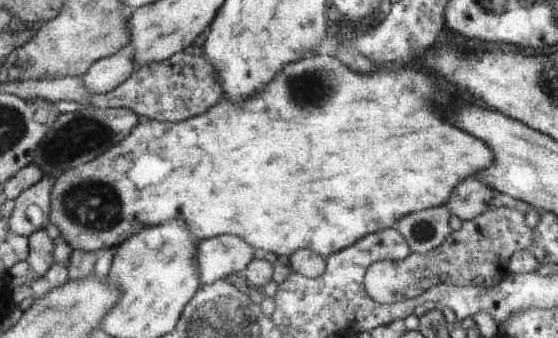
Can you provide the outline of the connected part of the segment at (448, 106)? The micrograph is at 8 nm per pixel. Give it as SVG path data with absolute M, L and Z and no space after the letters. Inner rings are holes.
M319 54L305 55L304 58L295 62L291 62L287 67L283 67L283 71L277 75L267 87L263 87L261 91L257 91L253 97L247 97L245 101L241 103L231 103L229 98L219 101L214 107L211 107L207 112L199 116L191 117L190 119L184 120L183 122L167 122L165 120L159 122L156 120L149 120L142 118L139 123L134 127L134 130L130 132L122 141L123 143L117 143L115 146L111 147L111 151L105 151L103 155L99 155L98 158L93 159L91 162L85 163L74 169L65 171L64 174L61 174L59 178L54 181L54 185L50 194L50 209L48 210L49 222L55 226L59 232L61 232L61 237L73 248L73 250L83 250L86 252L96 251L100 252L105 248L118 248L122 246L124 242L127 242L127 239L137 236L142 230L145 230L149 227L163 226L163 223L171 221L171 219L181 219L184 223L187 223L186 227L188 231L193 235L197 240L205 240L208 238L215 238L224 234L235 235L239 237L242 241L245 241L250 245L251 248L263 249L263 251L271 252L277 254L277 256L287 256L288 258L291 255L294 255L299 250L313 251L313 253L321 255L323 258L337 254L339 251L346 250L347 247L354 246L356 242L362 238L366 238L367 235L379 232L383 229L394 228L397 226L397 222L400 218L403 218L407 214L414 214L417 211L425 210L426 208L443 206L446 202L450 202L451 195L454 192L454 188L458 186L463 179L472 178L473 175L478 173L479 170L483 170L490 166L494 162L494 153L491 152L489 147L486 147L481 140L476 139L473 135L466 133L465 131L459 130L457 127L454 127L453 124L448 123L448 113L451 110L454 110L458 105L453 101L457 97L453 97L451 93L443 93L441 89L437 89L429 77L425 73L419 73L419 71L407 71L407 69L401 69L401 65L396 65L395 67L377 67L374 72L370 75L361 75L359 73L353 72L346 65L341 63L335 56L323 56Z

